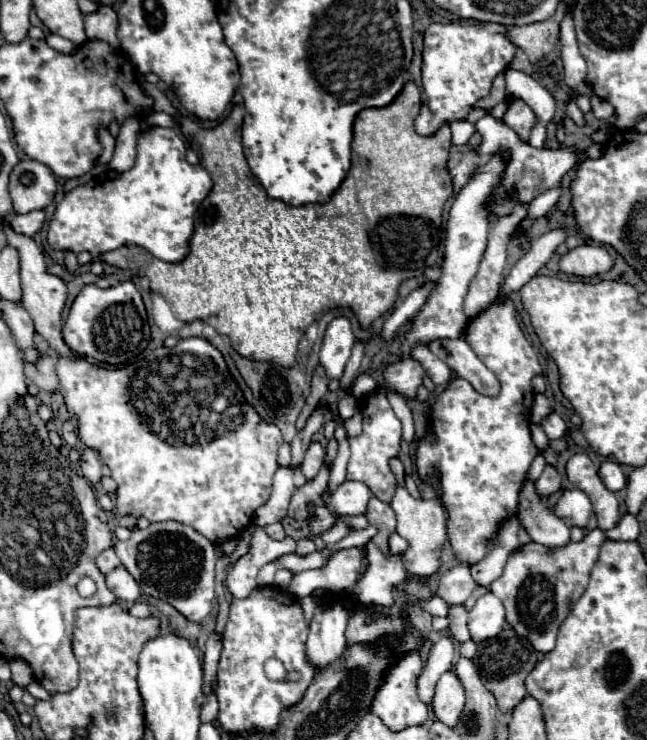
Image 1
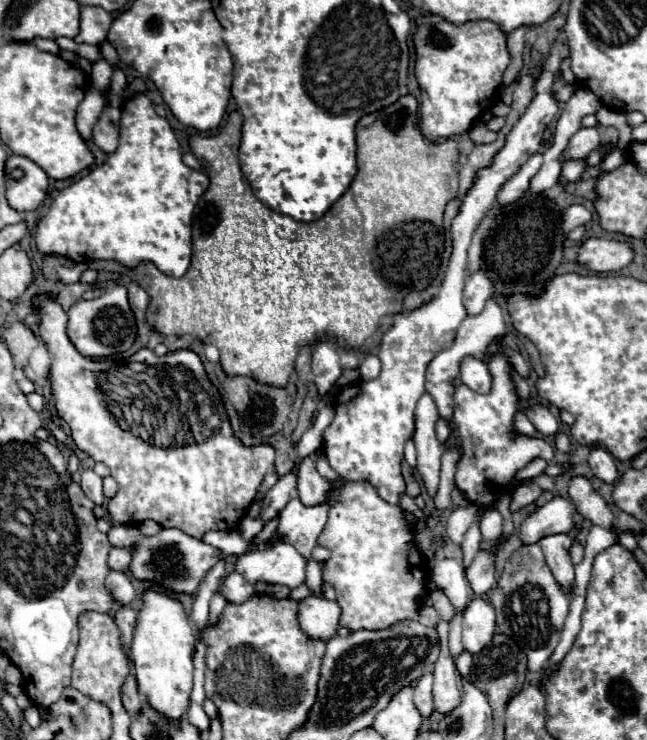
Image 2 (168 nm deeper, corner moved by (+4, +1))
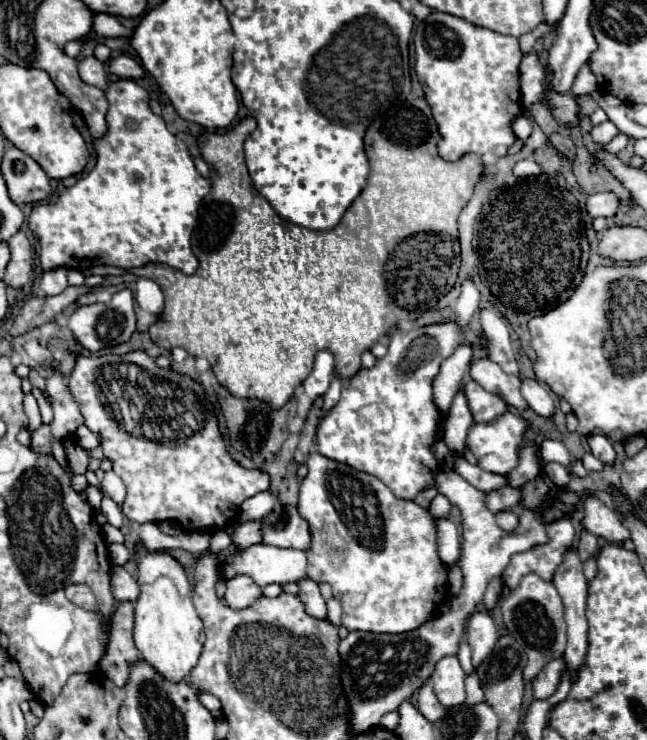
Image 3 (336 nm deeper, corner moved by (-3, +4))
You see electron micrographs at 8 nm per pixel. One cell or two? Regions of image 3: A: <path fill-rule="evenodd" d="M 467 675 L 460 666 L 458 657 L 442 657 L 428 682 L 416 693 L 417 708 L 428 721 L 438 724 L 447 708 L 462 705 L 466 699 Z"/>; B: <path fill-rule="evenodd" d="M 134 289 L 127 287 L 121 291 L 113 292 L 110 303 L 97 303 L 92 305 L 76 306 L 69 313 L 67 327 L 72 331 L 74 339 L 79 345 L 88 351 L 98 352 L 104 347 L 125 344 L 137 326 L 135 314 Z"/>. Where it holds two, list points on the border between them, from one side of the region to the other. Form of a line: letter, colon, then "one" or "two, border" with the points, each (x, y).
A: two, border (428, 681), (435, 697), (446, 708)
B: one

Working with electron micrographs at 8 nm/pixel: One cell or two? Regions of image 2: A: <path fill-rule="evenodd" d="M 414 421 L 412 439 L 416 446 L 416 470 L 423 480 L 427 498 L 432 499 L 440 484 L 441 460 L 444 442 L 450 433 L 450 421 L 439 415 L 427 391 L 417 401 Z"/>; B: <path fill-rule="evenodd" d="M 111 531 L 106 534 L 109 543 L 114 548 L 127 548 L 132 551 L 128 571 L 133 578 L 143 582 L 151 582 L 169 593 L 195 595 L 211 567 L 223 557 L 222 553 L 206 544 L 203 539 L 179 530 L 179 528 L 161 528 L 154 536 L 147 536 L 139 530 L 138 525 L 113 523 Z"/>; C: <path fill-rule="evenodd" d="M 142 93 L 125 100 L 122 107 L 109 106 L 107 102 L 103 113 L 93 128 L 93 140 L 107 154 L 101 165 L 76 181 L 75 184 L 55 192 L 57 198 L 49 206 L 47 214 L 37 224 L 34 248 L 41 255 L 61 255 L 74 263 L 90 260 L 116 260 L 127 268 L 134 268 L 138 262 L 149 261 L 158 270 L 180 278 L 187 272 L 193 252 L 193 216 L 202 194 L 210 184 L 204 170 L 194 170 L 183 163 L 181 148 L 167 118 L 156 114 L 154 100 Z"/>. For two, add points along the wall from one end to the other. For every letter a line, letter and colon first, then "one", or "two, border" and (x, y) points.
A: two, border (439, 415), (434, 427), (436, 437), (443, 445)
B: one
C: two, border (122, 107), (118, 146), (112, 153), (107, 155)

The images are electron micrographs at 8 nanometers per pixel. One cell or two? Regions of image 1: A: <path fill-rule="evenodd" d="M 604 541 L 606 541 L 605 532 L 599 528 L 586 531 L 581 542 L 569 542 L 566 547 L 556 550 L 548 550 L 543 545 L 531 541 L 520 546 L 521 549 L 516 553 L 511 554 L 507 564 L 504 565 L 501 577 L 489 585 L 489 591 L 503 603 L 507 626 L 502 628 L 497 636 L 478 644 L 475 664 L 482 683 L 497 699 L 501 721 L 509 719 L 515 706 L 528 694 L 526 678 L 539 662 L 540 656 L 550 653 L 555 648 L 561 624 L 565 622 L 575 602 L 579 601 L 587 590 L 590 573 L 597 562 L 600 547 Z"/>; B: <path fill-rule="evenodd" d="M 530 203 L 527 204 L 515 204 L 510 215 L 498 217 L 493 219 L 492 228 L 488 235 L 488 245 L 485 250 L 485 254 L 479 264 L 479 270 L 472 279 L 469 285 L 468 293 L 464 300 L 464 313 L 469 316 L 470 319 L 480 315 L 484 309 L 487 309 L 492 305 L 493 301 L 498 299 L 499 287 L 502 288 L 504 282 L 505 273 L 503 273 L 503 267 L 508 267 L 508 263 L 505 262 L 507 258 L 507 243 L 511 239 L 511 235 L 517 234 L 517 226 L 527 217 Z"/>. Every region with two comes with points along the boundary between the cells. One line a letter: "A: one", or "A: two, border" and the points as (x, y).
A: two, border (506, 626), (511, 627), (523, 636), (540, 655)
B: one

